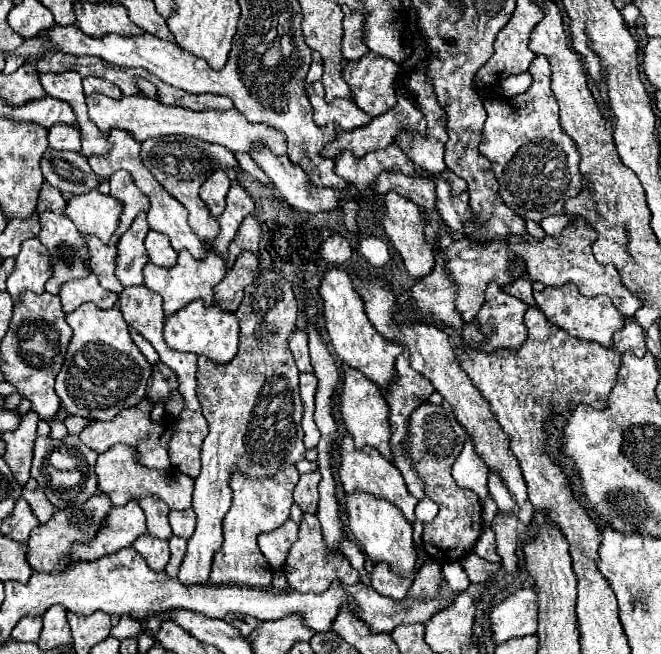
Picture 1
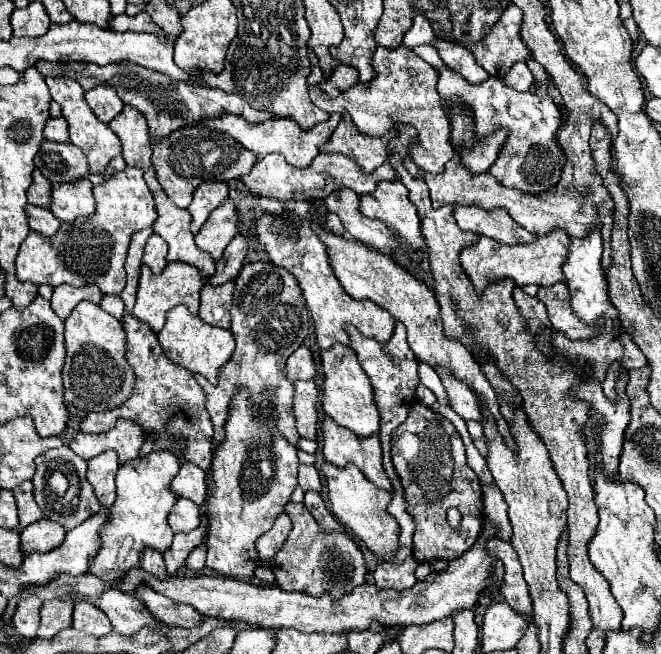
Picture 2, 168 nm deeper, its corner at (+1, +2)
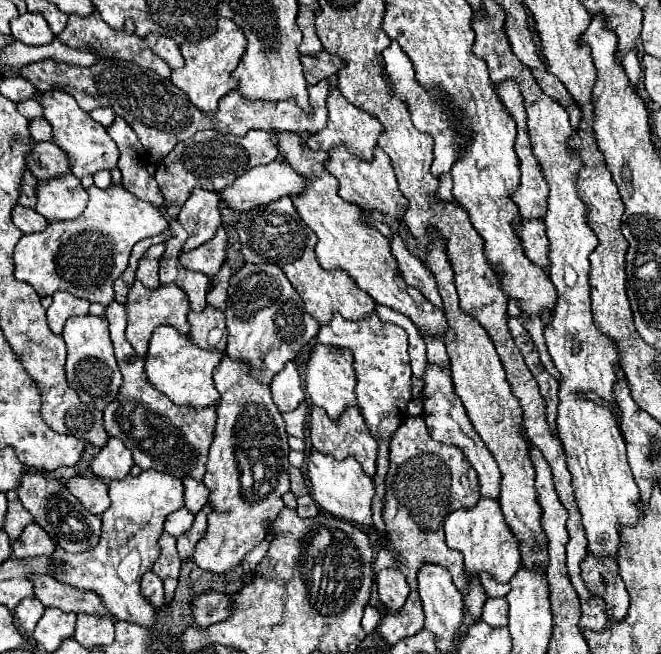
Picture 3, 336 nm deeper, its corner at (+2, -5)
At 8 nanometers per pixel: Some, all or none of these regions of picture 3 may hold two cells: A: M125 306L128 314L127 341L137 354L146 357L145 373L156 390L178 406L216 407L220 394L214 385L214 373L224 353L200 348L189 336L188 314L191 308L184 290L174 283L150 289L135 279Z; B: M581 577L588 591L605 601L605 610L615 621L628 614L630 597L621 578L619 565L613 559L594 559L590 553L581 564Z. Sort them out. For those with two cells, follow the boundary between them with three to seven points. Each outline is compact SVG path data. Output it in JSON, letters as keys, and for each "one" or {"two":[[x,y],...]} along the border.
{"A":{"two":[[187,333],[181,332],[169,324],[159,325],[150,335],[146,356]]},"B":"one"}

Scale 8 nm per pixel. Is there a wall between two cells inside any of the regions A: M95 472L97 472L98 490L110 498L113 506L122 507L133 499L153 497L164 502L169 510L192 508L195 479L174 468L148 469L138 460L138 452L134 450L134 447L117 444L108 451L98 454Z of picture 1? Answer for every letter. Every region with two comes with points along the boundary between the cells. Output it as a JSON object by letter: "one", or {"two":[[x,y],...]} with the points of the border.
{"A":"one"}

